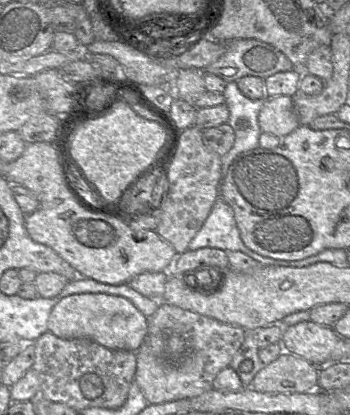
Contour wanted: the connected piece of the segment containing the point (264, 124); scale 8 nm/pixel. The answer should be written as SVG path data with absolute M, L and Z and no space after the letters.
M276 96L266 99L259 115L261 133L270 133L283 138L300 126L291 96Z

